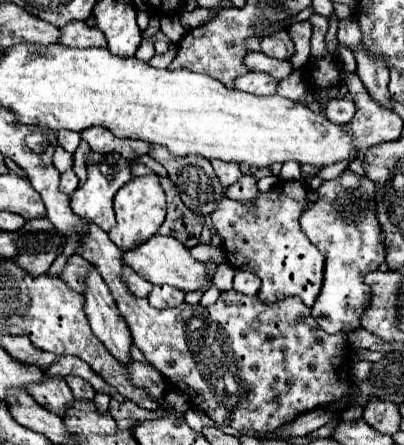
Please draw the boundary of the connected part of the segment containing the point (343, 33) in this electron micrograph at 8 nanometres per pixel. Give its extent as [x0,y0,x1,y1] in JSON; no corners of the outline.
[339,18,361,50]

